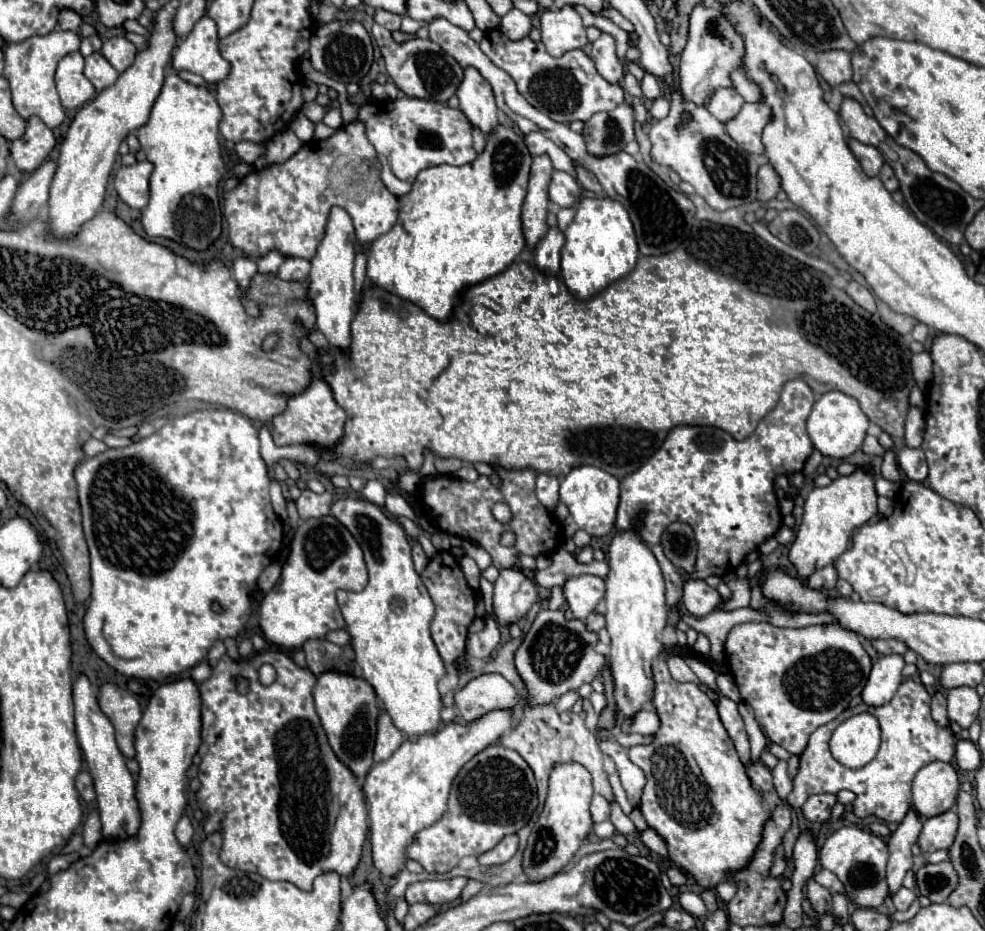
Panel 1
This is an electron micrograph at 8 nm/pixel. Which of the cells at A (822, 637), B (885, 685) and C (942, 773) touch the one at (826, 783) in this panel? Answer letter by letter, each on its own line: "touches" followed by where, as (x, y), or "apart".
A: touches (820, 726)
B: touches (886, 702)
C: touches (919, 770)

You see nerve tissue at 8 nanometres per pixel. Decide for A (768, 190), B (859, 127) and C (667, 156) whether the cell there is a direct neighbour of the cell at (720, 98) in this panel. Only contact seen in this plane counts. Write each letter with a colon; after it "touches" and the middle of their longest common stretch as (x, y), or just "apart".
A: apart
B: apart
C: touches (714, 116)

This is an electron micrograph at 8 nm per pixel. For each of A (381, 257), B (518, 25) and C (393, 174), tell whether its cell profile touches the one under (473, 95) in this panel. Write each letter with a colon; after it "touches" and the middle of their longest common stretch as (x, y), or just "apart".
A: touches (494, 130)
B: apart
C: touches (466, 117)

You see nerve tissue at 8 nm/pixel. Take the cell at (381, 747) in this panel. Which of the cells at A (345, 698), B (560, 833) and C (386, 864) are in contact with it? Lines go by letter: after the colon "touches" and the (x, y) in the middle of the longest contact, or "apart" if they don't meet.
A: touches (375, 736)
B: apart
C: touches (392, 754)

